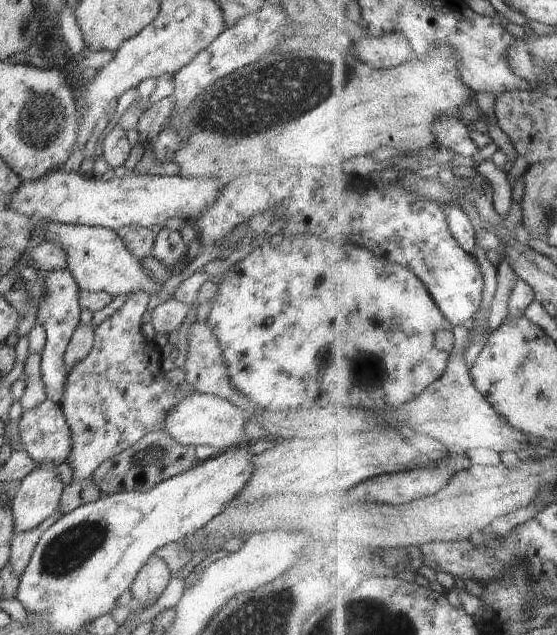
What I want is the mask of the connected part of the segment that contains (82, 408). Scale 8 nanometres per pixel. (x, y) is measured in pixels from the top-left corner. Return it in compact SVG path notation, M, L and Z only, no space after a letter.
M143 290L126 294L126 301L123 305L95 329L93 347L87 357L75 364L75 367L72 367L69 372L63 399L60 403L65 421L70 429L71 455L65 463L72 472L71 489L68 484L65 484L60 497L59 511L63 514L77 509L82 504L79 493L69 493L69 491L73 491L75 483L85 484L90 475L93 475L104 461L133 447L148 433L163 430L166 413L180 399L195 392L194 387L191 387L191 384L186 381L181 385L174 385L165 376L166 372L161 368L165 351L160 349L154 340L147 339L142 334L141 317L148 308L149 297L150 294Z

